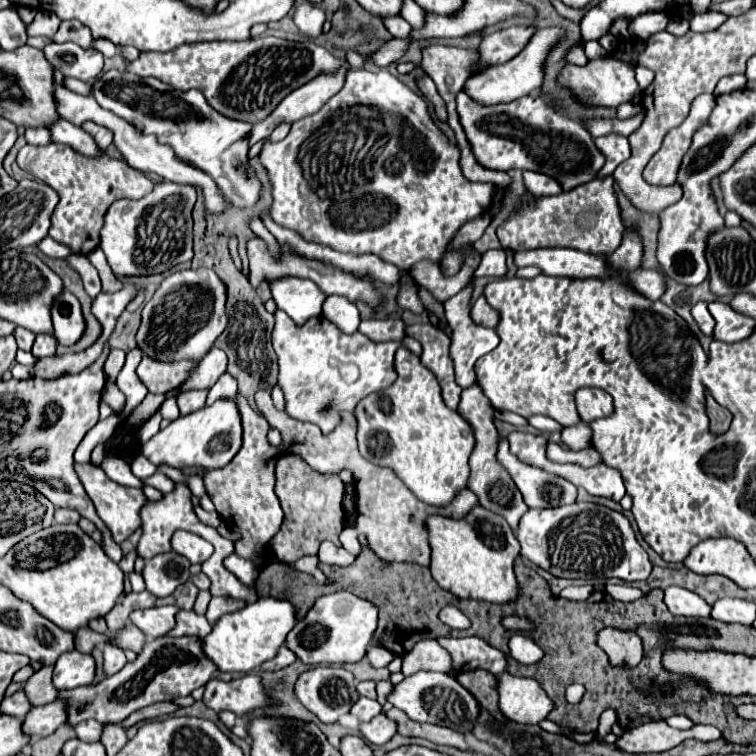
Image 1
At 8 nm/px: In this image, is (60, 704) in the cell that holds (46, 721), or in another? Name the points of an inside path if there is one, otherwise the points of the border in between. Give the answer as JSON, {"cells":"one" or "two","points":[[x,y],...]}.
{"cells":"one","points":[[55,713]]}

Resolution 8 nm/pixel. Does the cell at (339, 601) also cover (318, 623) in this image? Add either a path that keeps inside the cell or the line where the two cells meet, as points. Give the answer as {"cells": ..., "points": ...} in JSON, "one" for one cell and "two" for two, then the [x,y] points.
{"cells":"one","points":[[329,611]]}

